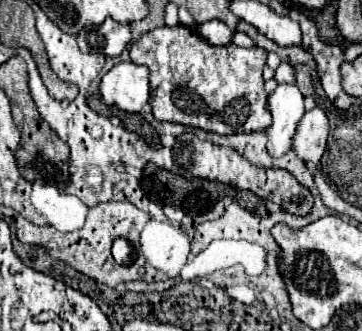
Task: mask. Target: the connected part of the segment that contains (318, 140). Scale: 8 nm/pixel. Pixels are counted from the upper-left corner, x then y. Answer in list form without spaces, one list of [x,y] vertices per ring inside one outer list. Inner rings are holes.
[[[316,106],[314,110],[306,112],[304,118],[300,120],[292,150],[306,164],[316,166],[320,164],[320,158],[326,150],[326,138],[328,138],[328,116],[320,106]]]

